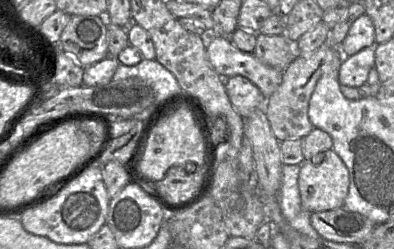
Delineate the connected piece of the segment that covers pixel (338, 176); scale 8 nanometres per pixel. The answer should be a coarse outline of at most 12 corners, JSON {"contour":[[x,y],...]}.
{"contour":[[333,149],[305,160],[298,185],[305,211],[344,205],[349,172]]}

